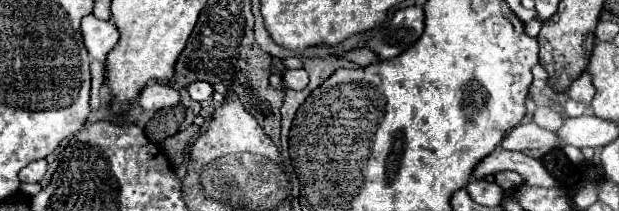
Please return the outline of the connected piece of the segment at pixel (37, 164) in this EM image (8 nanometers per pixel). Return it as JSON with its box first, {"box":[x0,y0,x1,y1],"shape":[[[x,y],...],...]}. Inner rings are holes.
{"box":[20,160,46,182],"shape":[[[34,160],[20,170],[20,182],[40,182],[46,172],[46,160]]]}

